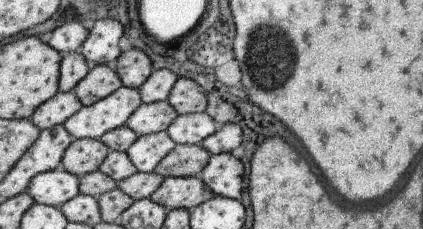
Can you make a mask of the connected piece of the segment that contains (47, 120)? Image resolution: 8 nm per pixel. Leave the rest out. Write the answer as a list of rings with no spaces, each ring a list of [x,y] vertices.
[[[59,91],[52,98],[43,102],[38,108],[35,108],[28,120],[41,131],[62,125],[69,116],[78,112],[81,108],[81,102],[77,100],[72,91],[63,93]]]

